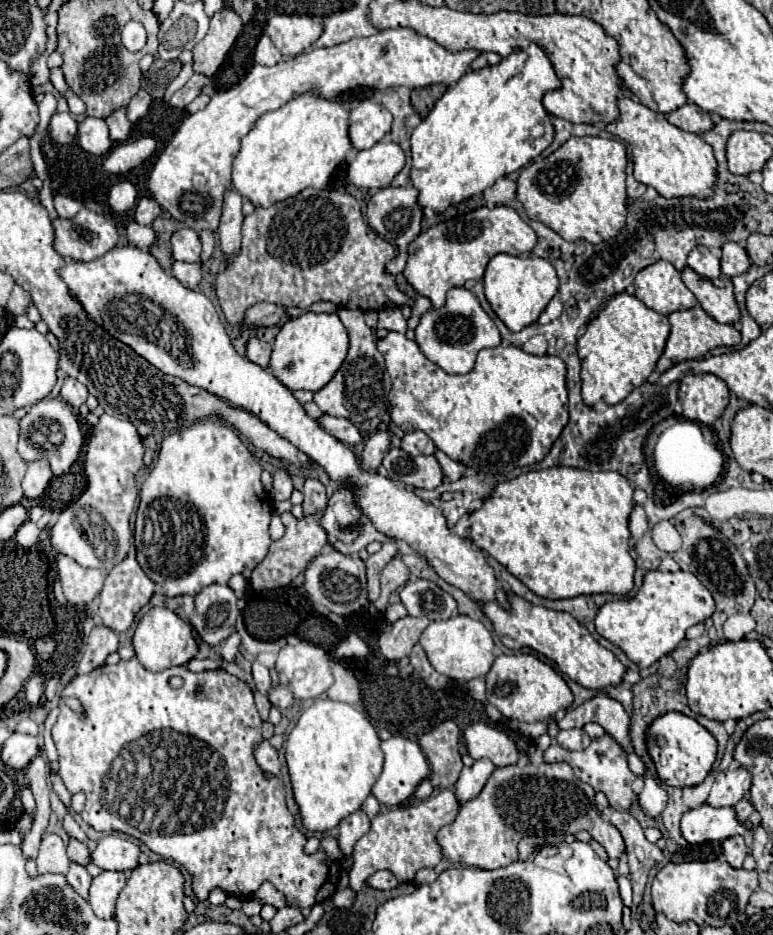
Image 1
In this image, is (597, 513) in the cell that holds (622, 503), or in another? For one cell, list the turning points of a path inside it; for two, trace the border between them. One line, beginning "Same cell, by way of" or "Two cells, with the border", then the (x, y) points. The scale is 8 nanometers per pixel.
Same cell, by way of (615, 513)

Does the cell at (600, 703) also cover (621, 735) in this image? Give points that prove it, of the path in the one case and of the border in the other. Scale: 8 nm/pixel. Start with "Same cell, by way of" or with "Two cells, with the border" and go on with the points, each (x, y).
Same cell, by way of (610, 718)

